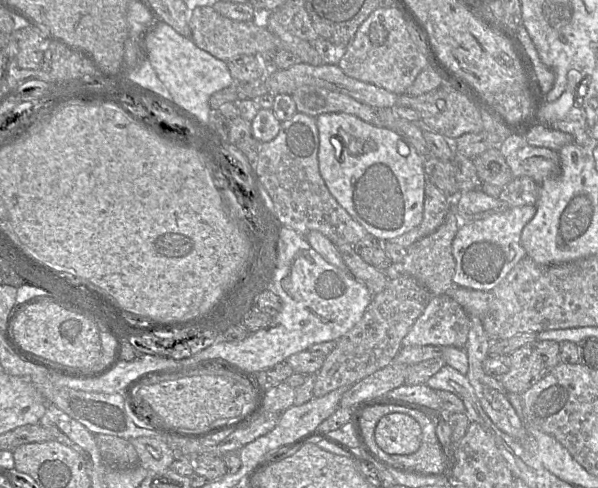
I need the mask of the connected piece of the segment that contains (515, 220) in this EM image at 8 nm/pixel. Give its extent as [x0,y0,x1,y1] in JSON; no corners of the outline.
[452,205,536,290]

